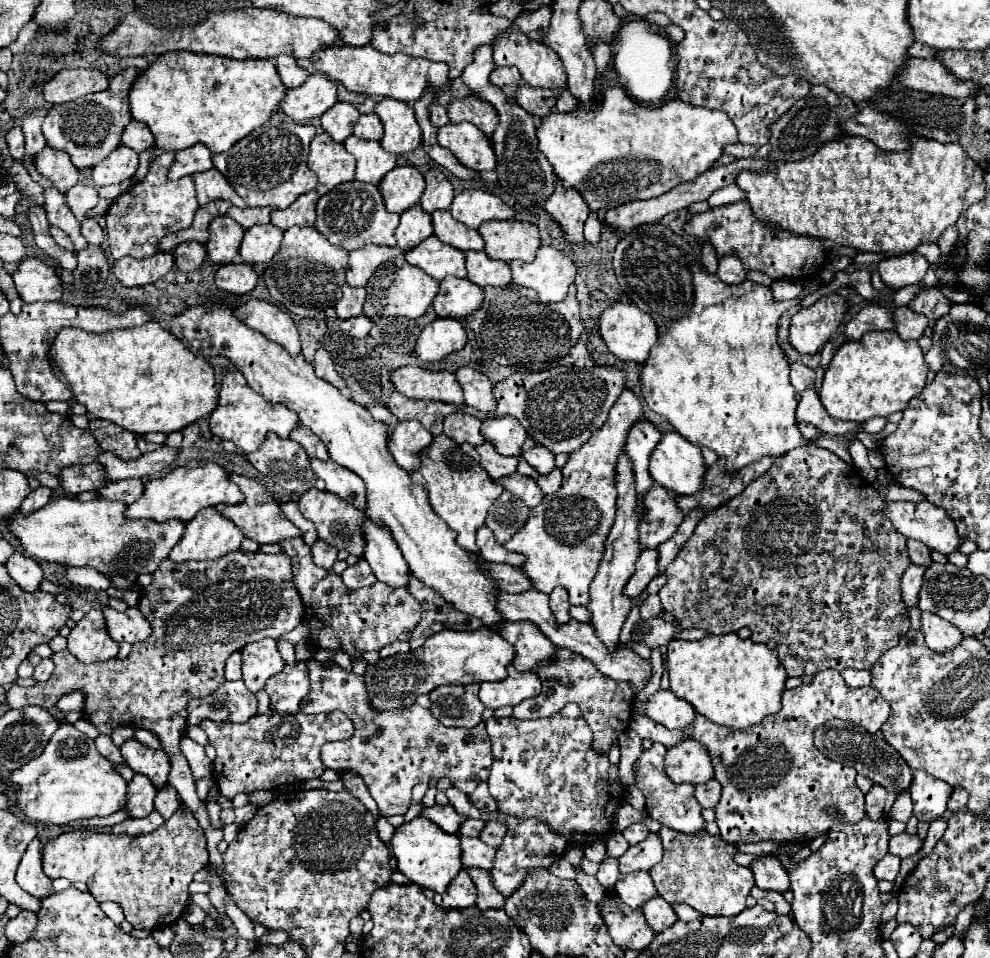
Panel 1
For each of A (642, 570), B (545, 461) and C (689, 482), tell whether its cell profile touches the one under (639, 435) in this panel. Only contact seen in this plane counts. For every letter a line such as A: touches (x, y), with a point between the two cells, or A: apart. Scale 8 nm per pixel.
A: apart
B: apart
C: touches (649, 457)

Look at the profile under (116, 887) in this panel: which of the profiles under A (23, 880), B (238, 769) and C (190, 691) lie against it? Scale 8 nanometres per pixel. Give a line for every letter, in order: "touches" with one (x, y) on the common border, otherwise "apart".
A: touches (42, 864)
B: apart
C: touches (204, 832)

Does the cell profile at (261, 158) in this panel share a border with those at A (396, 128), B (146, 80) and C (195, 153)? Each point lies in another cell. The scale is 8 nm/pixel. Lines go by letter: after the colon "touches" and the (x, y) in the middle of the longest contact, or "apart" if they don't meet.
A: apart
B: touches (241, 139)
C: touches (212, 161)

